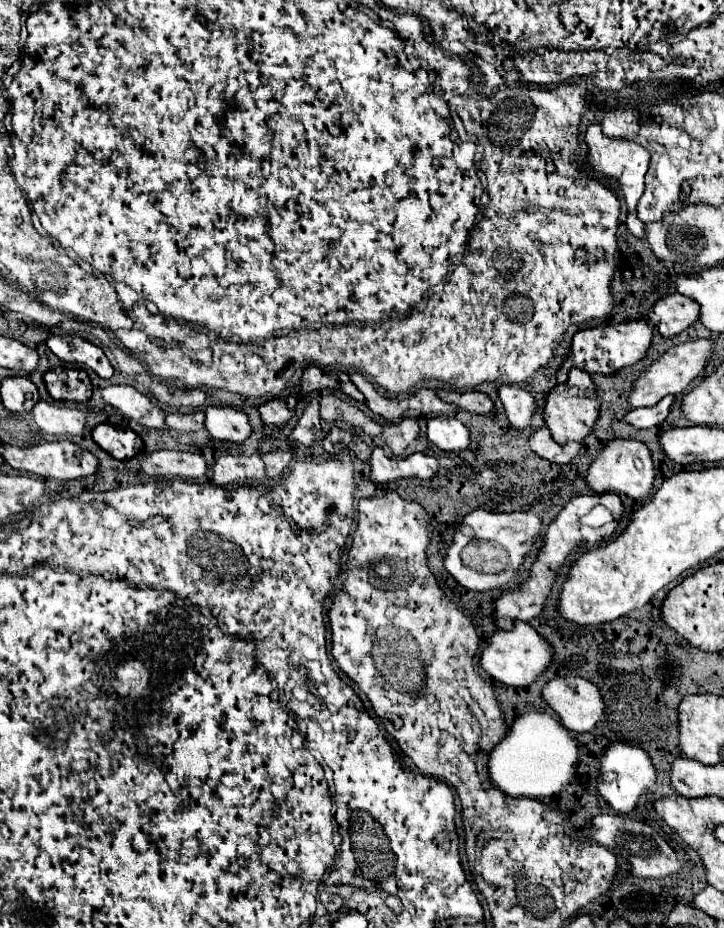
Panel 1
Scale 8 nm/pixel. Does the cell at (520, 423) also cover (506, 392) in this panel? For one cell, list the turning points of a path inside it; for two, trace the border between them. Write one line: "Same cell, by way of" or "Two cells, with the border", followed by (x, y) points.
Same cell, by way of (513, 408)

